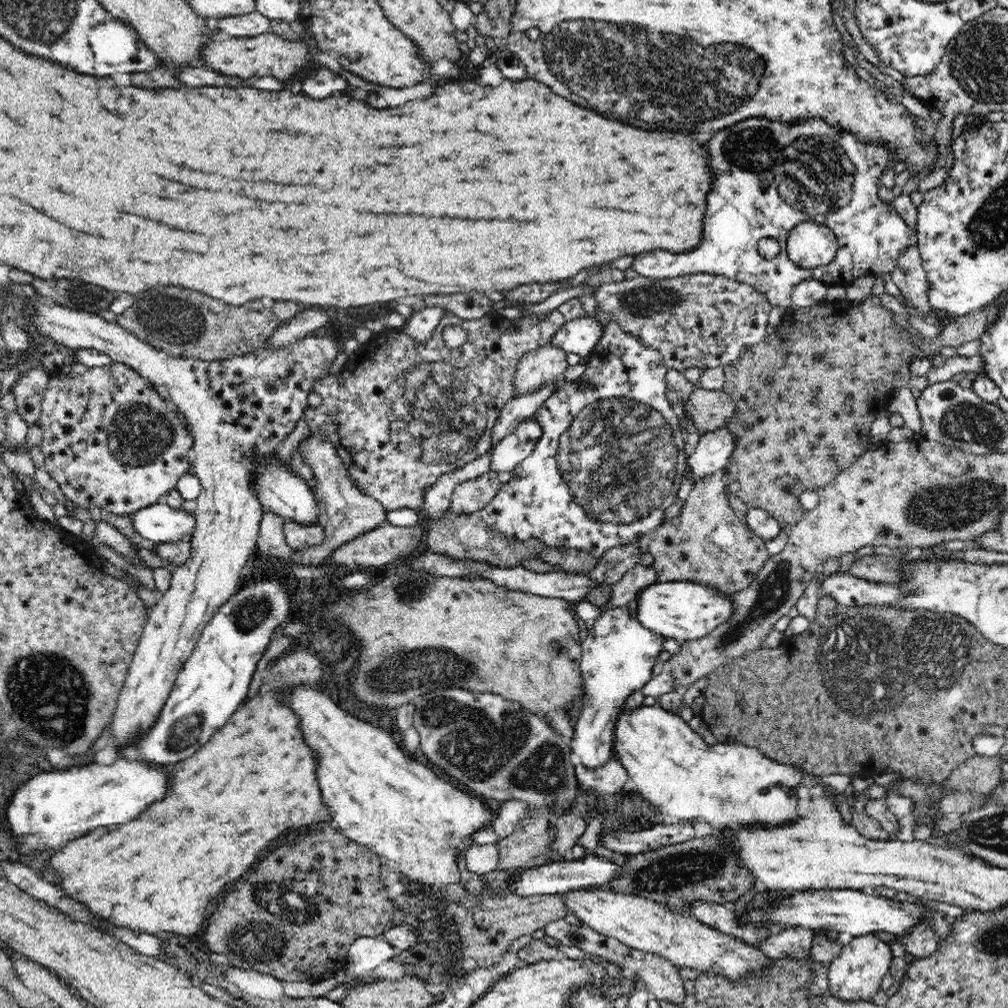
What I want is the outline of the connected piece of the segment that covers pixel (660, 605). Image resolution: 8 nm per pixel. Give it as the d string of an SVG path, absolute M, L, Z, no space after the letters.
M658 582L639 590L636 604L643 625L664 638L678 642L703 639L716 627L726 625L736 614L734 594L708 584L692 582Z

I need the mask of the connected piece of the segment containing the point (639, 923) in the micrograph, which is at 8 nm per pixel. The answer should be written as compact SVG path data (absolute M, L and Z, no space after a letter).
M596 888L588 890L572 890L565 892L561 896L566 897L566 903L570 907L578 920L584 925L588 925L596 932L604 936L619 940L622 944L635 948L637 951L654 953L668 959L672 964L679 966L688 966L695 968L700 972L708 971L718 974L721 978L726 978L729 982L743 984L746 986L751 980L762 981L771 977L771 969L774 966L774 960L760 952L755 946L733 937L696 920L690 914L676 914L668 910L668 907L652 901L650 899L640 898L634 895L616 894L612 891L596 891Z

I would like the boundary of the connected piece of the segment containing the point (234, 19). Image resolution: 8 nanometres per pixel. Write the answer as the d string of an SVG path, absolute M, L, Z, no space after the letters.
M258 11L247 15L224 16L224 18L214 20L213 25L236 38L258 36L264 32L271 32L270 19Z

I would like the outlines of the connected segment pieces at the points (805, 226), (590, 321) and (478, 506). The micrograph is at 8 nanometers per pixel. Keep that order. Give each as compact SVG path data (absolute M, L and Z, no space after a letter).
M802 221L787 236L787 253L790 261L806 269L830 264L839 246L834 232L823 224Z
M582 316L568 321L551 338L551 345L564 352L573 352L588 357L598 344L603 333L604 322L590 316Z
M492 469L481 474L478 479L457 484L454 489L450 511L460 514L472 514L481 511L501 489L498 473Z

